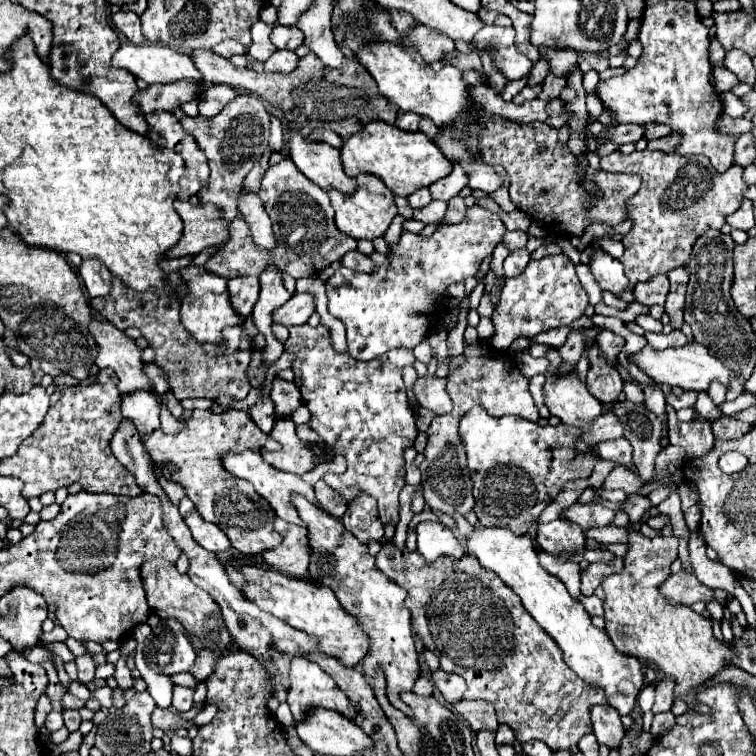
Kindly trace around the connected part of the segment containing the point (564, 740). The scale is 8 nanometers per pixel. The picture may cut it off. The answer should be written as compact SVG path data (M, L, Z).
M382 540L380 544L382 550L376 556L376 566L408 592L406 608L412 612L414 632L422 638L428 650L440 656L442 670L456 672L466 680L466 700L492 702L498 722L508 724L522 744L536 738L552 750L572 748L582 736L592 732L590 708L606 704L604 692L588 686L566 666L558 644L530 618L520 598L492 570L482 568L478 558L472 554L466 554L464 558L438 558L436 562L428 562L418 550L410 552L408 548L396 548L392 540Z

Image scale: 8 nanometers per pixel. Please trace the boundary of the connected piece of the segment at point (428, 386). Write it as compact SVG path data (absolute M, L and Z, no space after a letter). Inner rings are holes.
M418 378L414 384L414 396L422 408L432 410L434 414L448 414L448 410L452 410L452 400L446 392L446 378Z

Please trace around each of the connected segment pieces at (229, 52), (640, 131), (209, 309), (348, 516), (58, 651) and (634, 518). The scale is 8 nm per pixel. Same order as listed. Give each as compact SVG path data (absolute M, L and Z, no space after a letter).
M224 40L224 42L220 42L220 44L214 48L214 52L216 52L218 56L222 56L222 58L230 58L230 56L234 56L234 54L244 54L246 48L244 48L242 44L238 44L238 42Z
M618 124L616 128L612 128L610 140L616 142L618 146L620 146L620 144L626 144L626 142L638 142L640 138L644 138L644 132L646 132L644 126L636 126L636 124Z
M200 266L180 268L178 274L188 284L188 294L182 300L182 310L180 310L180 318L184 326L198 342L216 342L216 344L222 342L222 334L220 334L222 328L238 324L238 314L232 310L230 294L226 290L226 278L210 274Z
M358 494L350 504L342 522L348 532L352 532L360 542L368 540L382 540L384 538L384 524L380 522L376 500L370 494Z
M40 642L40 646L42 648L46 648L46 650L50 650L50 652L54 652L56 656L60 656L64 662L70 662L70 660L74 660L74 654L62 644L62 642L54 642L54 644L48 644L48 642Z
M628 494L628 496L626 496L626 500L622 502L622 506L620 506L620 508L622 508L622 510L628 514L630 524L636 524L636 522L638 522L638 520L644 516L644 512L652 508L652 504L650 504L648 496L640 496L640 494Z

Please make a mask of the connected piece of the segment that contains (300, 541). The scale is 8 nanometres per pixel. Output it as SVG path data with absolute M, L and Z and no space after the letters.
M276 518L274 524L276 532L280 532L284 540L278 548L262 554L264 562L282 574L308 578L308 558L312 552L308 550L308 530L296 524L288 524L280 518Z

